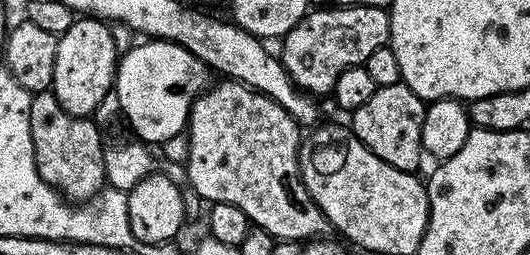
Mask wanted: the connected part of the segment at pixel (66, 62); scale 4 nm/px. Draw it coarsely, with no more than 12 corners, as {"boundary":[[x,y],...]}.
{"boundary":[[78,18],[58,37],[52,91],[93,117],[120,54],[109,23]]}

